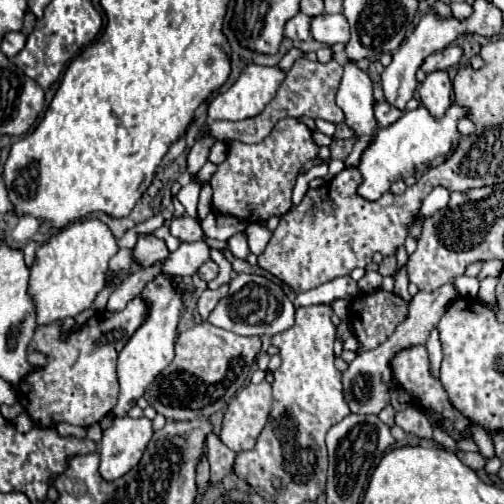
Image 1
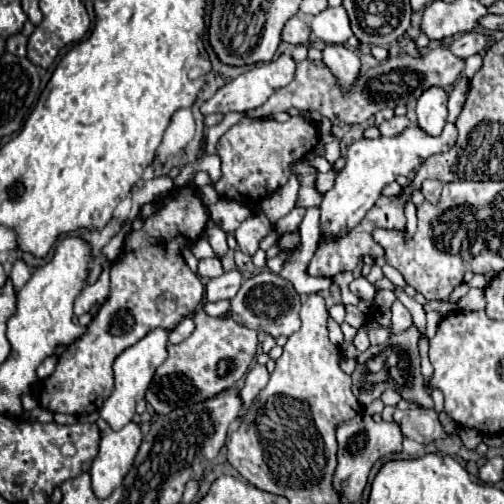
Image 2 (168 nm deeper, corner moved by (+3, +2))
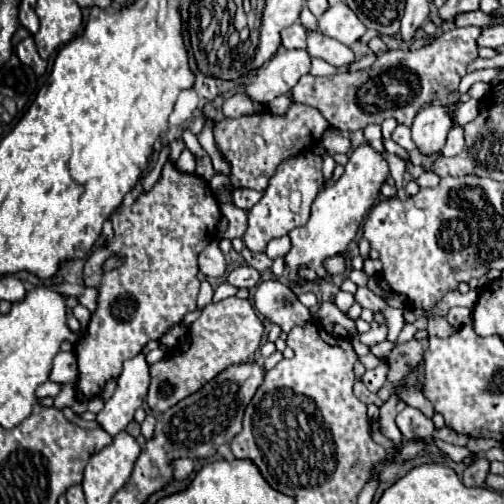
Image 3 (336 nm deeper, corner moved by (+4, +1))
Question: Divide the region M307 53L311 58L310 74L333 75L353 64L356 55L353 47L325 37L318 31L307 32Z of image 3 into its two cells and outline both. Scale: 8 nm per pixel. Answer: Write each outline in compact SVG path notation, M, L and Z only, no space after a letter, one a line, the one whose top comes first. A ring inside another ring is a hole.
M319 30L307 32L306 50L310 57L323 59L337 70L345 69L348 65L353 64L356 58L353 47L344 45L337 39L325 37L319 33Z
M313 57L311 58L311 67L310 67L310 74L316 76L326 76L326 75L333 75L337 73L337 68L333 67L333 65L323 61L323 59Z

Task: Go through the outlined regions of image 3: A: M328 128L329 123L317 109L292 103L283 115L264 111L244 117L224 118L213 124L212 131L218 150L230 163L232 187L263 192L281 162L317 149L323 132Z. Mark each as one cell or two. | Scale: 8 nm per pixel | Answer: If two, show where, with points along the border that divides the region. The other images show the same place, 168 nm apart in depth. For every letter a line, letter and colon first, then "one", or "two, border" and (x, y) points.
A: one

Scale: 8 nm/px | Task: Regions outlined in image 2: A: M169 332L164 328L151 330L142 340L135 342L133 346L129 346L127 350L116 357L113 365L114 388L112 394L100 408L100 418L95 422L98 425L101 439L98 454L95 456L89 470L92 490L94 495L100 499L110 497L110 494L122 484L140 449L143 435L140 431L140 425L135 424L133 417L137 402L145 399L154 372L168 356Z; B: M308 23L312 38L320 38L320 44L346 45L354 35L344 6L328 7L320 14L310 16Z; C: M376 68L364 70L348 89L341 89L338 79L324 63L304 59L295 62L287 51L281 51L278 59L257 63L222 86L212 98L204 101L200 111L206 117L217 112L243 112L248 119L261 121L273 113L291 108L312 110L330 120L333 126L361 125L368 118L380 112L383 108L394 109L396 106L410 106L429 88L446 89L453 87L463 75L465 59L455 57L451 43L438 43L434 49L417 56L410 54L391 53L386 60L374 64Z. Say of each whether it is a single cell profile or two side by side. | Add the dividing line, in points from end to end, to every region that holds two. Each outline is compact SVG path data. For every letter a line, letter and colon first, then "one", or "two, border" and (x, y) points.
A: two, border (100, 417), (113, 429), (119, 429), (130, 420), (132, 421)
B: one
C: two, border (297, 63), (293, 77), (288, 83), (279, 87), (257, 107), (244, 112)

